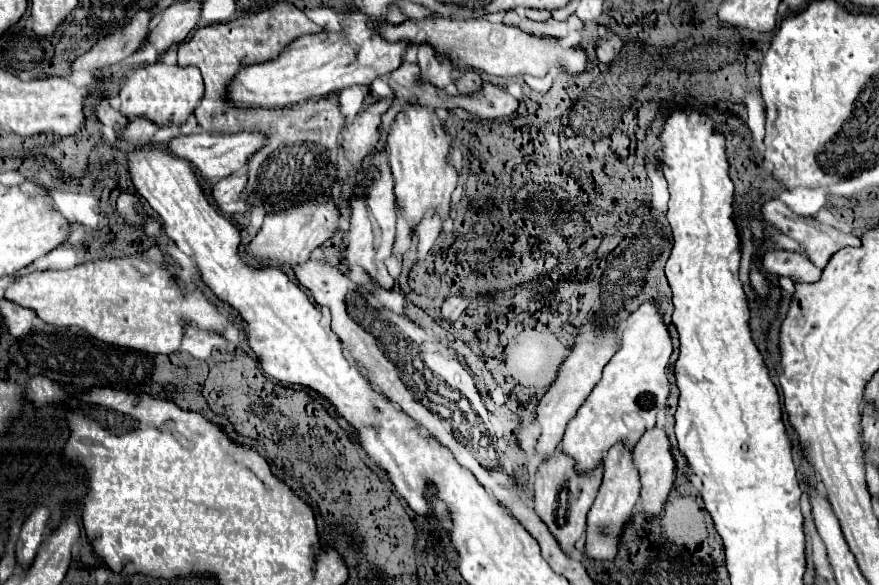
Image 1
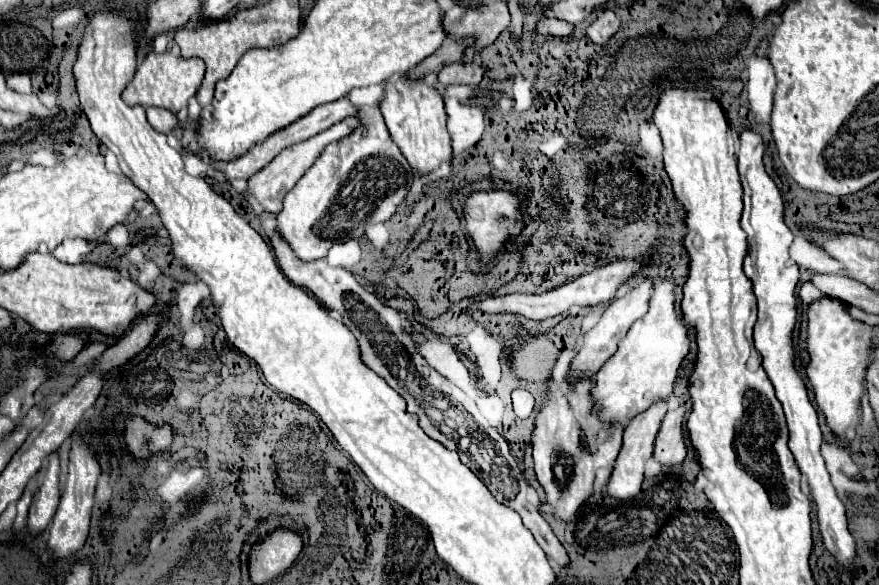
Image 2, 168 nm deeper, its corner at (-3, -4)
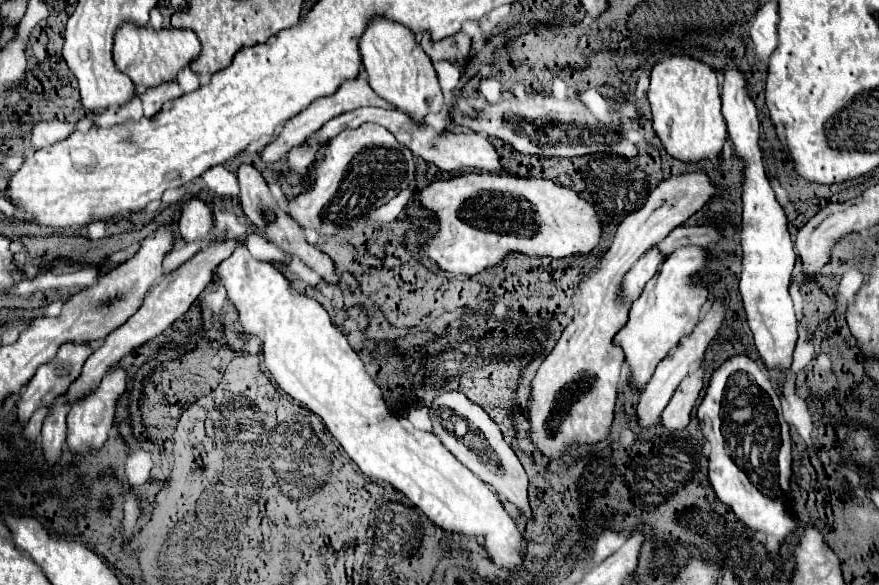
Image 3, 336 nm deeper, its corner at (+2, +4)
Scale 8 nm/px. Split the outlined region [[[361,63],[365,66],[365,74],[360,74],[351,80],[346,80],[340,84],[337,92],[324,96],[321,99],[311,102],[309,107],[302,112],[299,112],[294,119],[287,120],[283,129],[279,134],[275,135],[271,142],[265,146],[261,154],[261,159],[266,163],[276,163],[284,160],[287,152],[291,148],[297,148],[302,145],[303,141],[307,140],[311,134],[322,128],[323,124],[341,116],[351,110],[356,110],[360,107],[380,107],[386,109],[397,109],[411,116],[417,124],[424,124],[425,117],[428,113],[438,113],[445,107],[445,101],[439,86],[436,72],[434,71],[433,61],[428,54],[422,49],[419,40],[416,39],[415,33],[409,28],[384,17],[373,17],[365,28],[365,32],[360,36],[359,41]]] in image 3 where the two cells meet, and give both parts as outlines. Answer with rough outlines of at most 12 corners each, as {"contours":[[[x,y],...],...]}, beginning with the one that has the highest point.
{"contours":[[[373,17],[360,36],[370,86],[424,124],[445,107],[415,33]],[[366,74],[314,100],[265,146],[266,163],[284,160],[323,124],[360,107],[395,109]]]}

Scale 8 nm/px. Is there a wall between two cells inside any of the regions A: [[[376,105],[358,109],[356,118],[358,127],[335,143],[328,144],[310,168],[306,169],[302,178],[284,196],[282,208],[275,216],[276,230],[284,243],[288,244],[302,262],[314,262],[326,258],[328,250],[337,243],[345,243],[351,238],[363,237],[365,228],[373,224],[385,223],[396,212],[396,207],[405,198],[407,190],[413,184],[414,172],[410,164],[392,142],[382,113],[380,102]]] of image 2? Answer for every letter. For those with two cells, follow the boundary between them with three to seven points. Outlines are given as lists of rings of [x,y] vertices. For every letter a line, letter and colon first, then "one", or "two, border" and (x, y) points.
A: one

